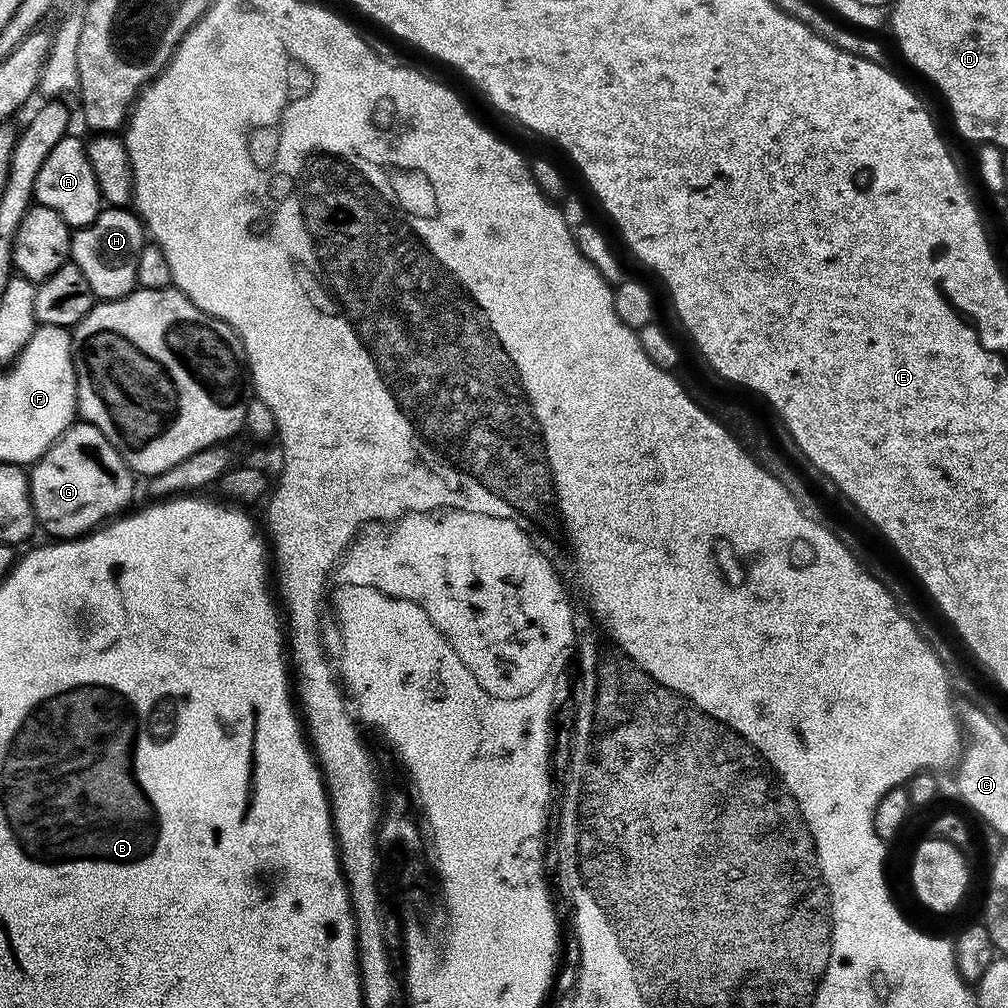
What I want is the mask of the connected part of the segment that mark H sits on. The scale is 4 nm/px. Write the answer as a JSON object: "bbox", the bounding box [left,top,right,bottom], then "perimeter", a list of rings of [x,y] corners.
{"bbox":[70,207,146,301],"perimeter":[[[105,207],[92,224],[73,231],[70,260],[82,270],[86,282],[90,282],[97,301],[120,300],[137,287],[138,254],[142,254],[145,243],[146,229],[135,211]]]}

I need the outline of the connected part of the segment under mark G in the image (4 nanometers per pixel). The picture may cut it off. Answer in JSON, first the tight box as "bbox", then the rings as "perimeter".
{"bbox":[28,422,137,540],"perimeter":[[[73,422],[28,472],[28,489],[37,525],[52,535],[49,537],[61,540],[86,536],[121,515],[129,507],[136,483],[137,477],[110,438],[98,426],[83,422]]]}

